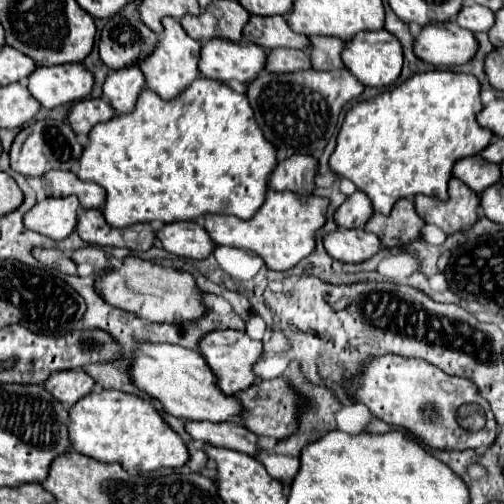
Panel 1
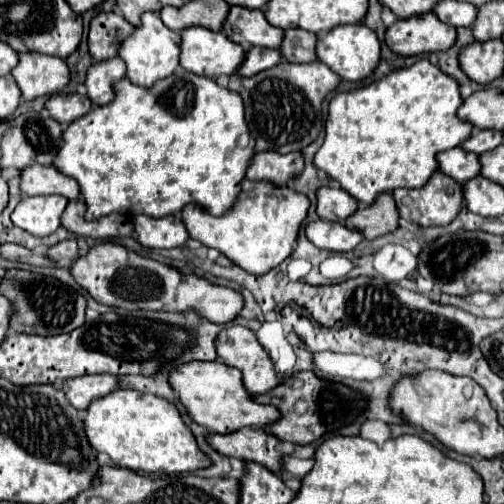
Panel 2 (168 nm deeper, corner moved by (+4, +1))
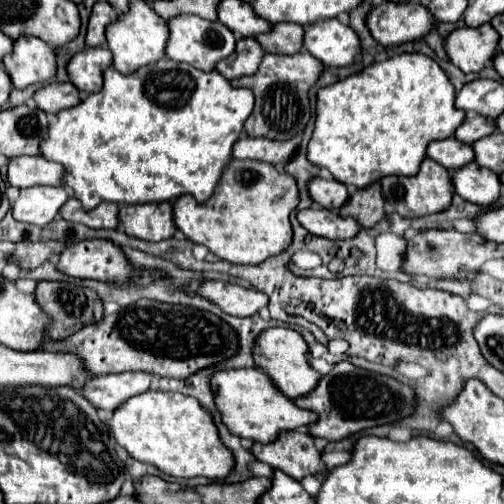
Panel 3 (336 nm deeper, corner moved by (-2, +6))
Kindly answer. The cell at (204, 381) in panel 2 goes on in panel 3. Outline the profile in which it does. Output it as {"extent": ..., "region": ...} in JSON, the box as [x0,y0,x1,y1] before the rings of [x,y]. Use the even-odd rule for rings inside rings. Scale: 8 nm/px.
{"extent":[211,368,317,444],"region":[[[239,368],[239,370],[215,370],[211,376],[211,390],[215,408],[221,414],[223,424],[231,434],[257,440],[261,444],[273,442],[281,430],[295,430],[315,422],[317,414],[311,410],[297,408],[285,394],[281,394],[275,384],[257,368]]]}

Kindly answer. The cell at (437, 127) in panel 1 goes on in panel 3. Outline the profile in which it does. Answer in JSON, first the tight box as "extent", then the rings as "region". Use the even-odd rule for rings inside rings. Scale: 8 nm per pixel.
{"extent":[307,54,465,188],"region":[[[399,54],[375,62],[359,74],[317,92],[317,120],[307,158],[319,168],[327,168],[341,184],[355,188],[367,188],[367,184],[379,182],[383,176],[415,176],[427,158],[427,146],[435,140],[451,138],[465,120],[465,112],[455,108],[455,96],[449,76],[425,54]]]}

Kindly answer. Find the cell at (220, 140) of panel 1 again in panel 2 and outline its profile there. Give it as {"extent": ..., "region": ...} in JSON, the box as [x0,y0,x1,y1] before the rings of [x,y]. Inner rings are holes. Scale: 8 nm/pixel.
{"extent":[53,67,255,221],"region":[[[177,67],[177,71],[173,71],[169,77],[155,81],[153,87],[139,87],[139,85],[133,85],[129,79],[121,79],[121,81],[113,83],[113,93],[115,93],[115,97],[111,103],[101,105],[101,107],[93,107],[87,115],[79,117],[77,121],[69,123],[63,129],[63,135],[61,135],[63,145],[59,147],[55,161],[53,161],[53,167],[57,167],[61,173],[65,173],[67,177],[73,177],[79,183],[81,195],[83,195],[85,205],[87,205],[85,219],[93,221],[93,219],[105,217],[109,213],[129,213],[129,217],[135,217],[137,213],[143,213],[149,217],[165,217],[165,215],[173,215],[177,211],[181,211],[189,201],[193,201],[195,205],[199,205],[207,213],[213,213],[213,215],[225,213],[225,209],[229,209],[229,205],[233,205],[233,201],[237,199],[237,193],[241,191],[241,181],[245,179],[245,169],[247,169],[247,165],[255,153],[253,137],[251,137],[251,133],[245,125],[245,117],[243,117],[241,95],[235,91],[229,91],[225,87],[219,87],[209,77],[189,73],[181,67]]]}

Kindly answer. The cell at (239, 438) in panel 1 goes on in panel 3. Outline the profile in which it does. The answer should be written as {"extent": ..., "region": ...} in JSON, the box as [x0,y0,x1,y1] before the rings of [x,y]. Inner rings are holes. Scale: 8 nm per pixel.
{"extent":[249,428,325,480],"region":[[[301,428],[281,432],[271,444],[253,442],[249,452],[257,460],[267,462],[271,468],[283,470],[295,480],[301,480],[309,474],[317,474],[325,468],[313,438],[307,432],[301,432]]]}

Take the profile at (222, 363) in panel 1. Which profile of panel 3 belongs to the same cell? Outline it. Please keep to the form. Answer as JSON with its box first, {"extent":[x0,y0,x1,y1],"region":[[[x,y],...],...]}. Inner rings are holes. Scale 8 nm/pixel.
{"extent":[253,326,321,398],"region":[[[283,326],[263,330],[255,338],[255,346],[253,346],[255,366],[261,368],[287,398],[297,398],[297,396],[311,392],[321,378],[321,374],[307,364],[305,354],[307,354],[307,344],[305,344],[303,336],[299,332],[295,332],[293,328],[283,328]]]}

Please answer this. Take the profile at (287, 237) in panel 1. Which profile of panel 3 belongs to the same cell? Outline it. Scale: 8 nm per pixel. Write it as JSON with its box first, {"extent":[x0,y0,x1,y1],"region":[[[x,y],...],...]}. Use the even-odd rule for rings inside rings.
{"extent":[173,160,299,264],"region":[[[231,160],[227,166],[215,194],[205,202],[197,202],[193,196],[181,196],[173,204],[175,224],[177,228],[195,244],[207,246],[221,260],[229,260],[233,264],[261,264],[263,260],[285,252],[291,246],[293,230],[289,216],[299,204],[299,188],[297,180],[283,170],[255,160]]]}

